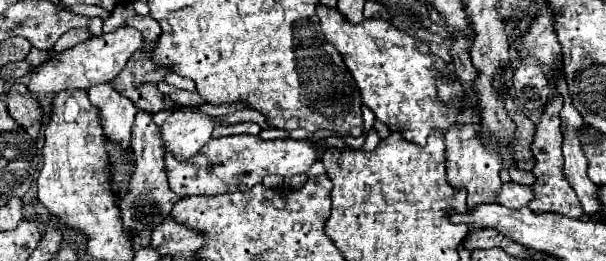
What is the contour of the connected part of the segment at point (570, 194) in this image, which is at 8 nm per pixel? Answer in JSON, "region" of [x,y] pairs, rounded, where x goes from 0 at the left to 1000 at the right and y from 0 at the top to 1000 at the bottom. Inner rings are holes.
{"region":[[[917,364],[908,402],[901,410],[894,464],[884,479],[884,533],[878,556],[881,579],[881,609],[884,609],[884,640],[881,640],[881,770],[871,785],[881,816],[894,816],[894,808],[911,808],[911,816],[924,816],[934,824],[941,839],[960,839],[964,808],[960,785],[947,739],[947,724],[941,716],[941,701],[934,693],[927,640],[931,640],[931,602],[927,602],[927,464],[924,464],[924,418],[927,418],[927,372]]]}

